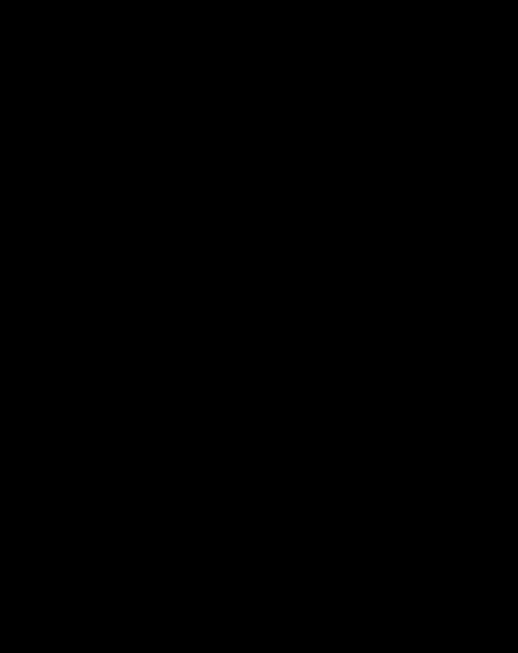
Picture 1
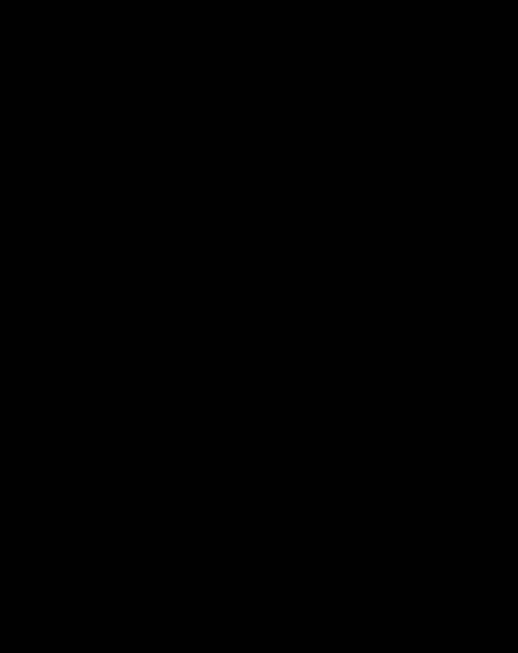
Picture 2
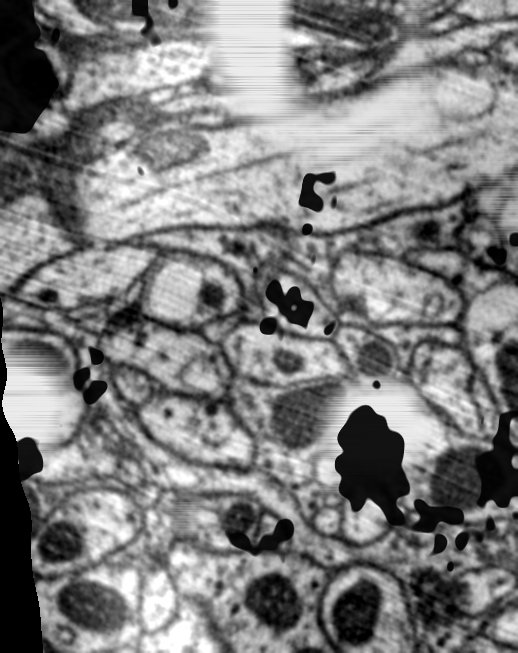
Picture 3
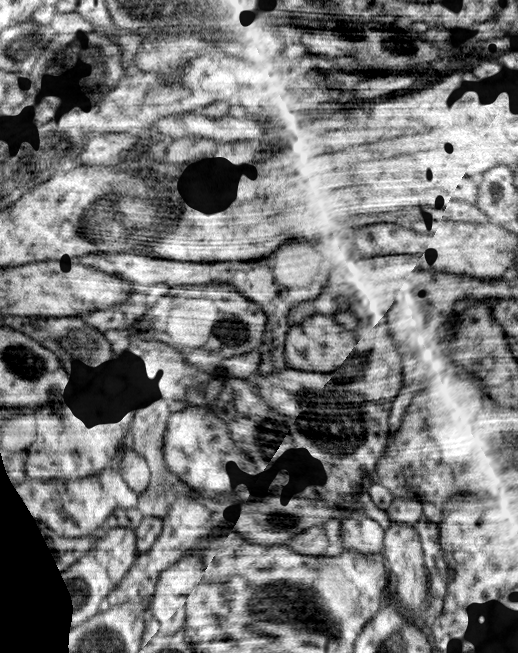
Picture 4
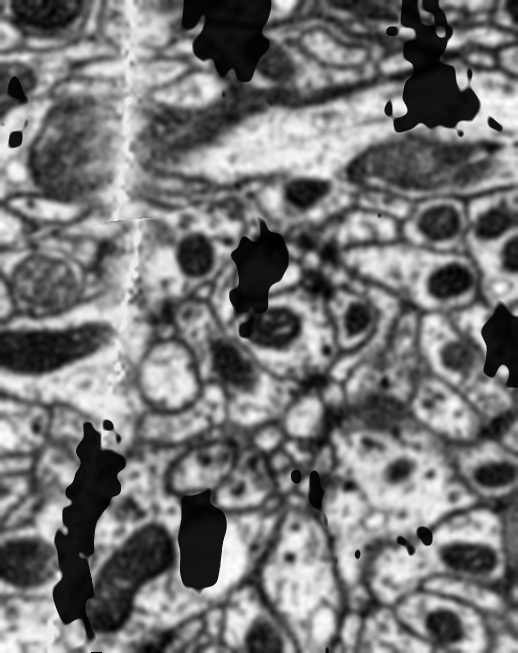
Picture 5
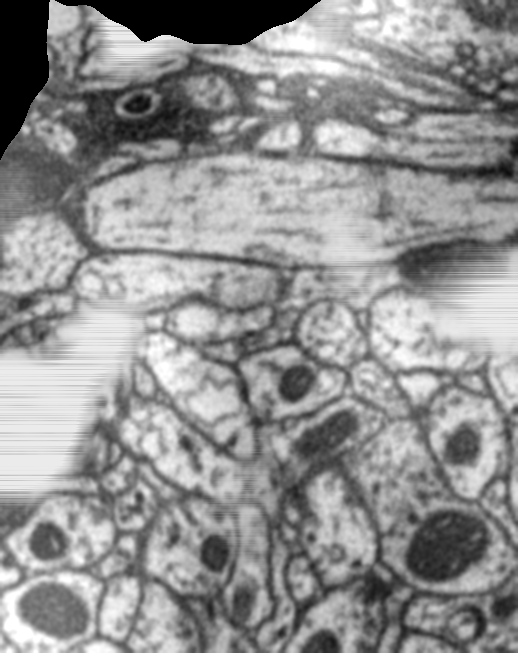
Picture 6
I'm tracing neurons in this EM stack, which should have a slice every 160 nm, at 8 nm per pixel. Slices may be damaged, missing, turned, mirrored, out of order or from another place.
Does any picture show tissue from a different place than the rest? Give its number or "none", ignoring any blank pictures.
none

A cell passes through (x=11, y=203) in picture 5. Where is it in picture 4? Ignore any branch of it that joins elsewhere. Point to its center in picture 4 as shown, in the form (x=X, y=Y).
(x=294, y=272)

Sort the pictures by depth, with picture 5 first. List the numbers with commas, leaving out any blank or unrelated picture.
5, 4, 3, 6

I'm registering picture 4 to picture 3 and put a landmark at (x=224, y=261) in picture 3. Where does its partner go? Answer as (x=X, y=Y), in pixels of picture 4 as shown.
(x=249, y=299)

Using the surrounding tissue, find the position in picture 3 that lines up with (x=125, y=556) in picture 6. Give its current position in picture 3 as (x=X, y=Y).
(x=147, y=540)

